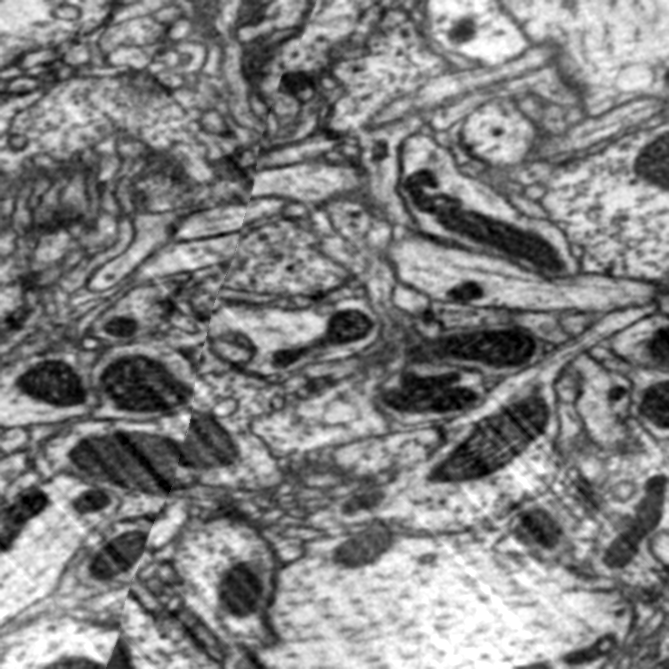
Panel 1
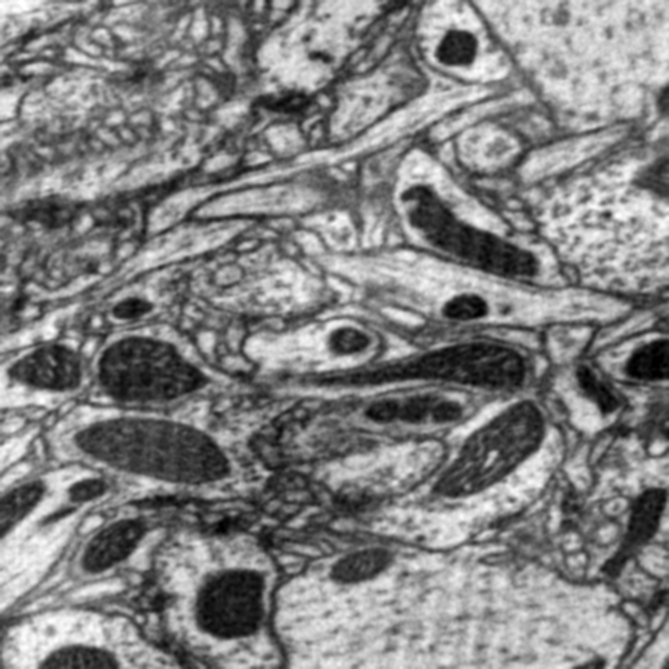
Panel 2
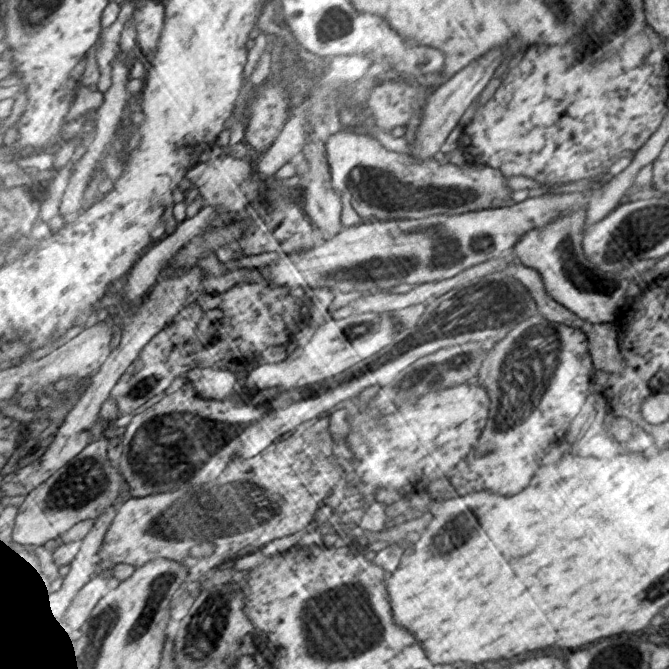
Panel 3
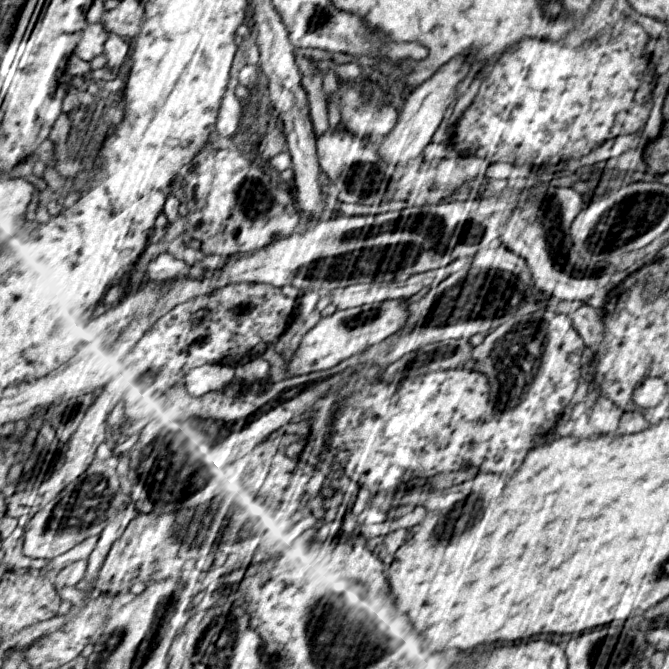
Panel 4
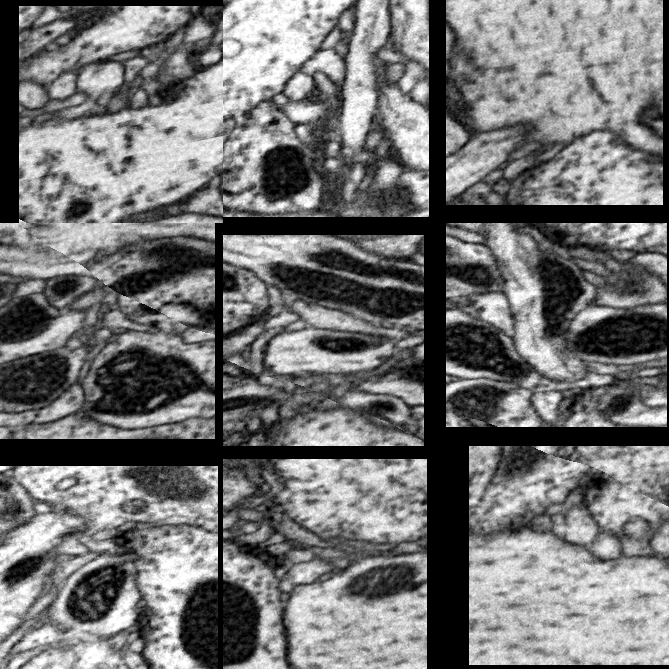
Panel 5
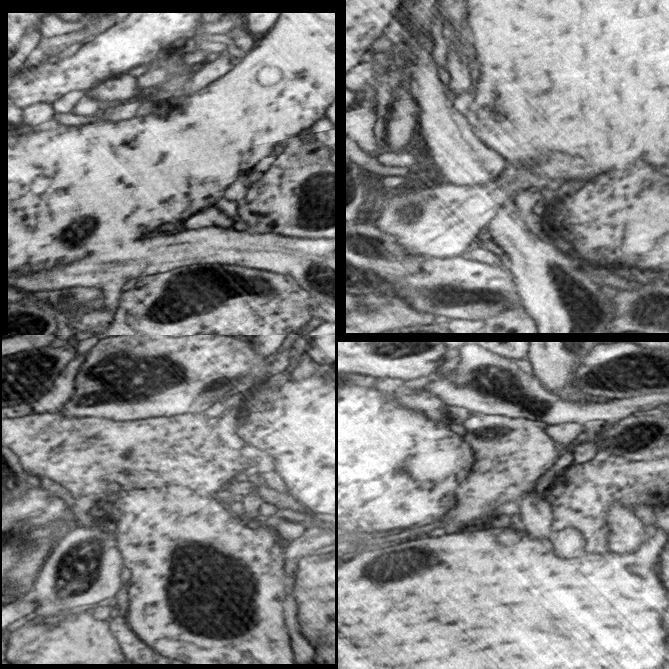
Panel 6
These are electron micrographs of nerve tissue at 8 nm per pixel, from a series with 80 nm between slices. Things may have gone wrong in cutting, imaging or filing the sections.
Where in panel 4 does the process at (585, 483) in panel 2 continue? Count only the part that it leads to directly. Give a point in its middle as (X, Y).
(589, 320)

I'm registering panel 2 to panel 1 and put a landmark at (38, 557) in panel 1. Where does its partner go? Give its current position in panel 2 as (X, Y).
(44, 541)

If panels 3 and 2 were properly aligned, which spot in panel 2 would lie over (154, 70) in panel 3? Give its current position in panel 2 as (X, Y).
(274, 20)

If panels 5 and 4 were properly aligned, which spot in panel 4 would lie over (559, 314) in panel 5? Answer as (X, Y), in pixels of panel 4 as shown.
(552, 232)

